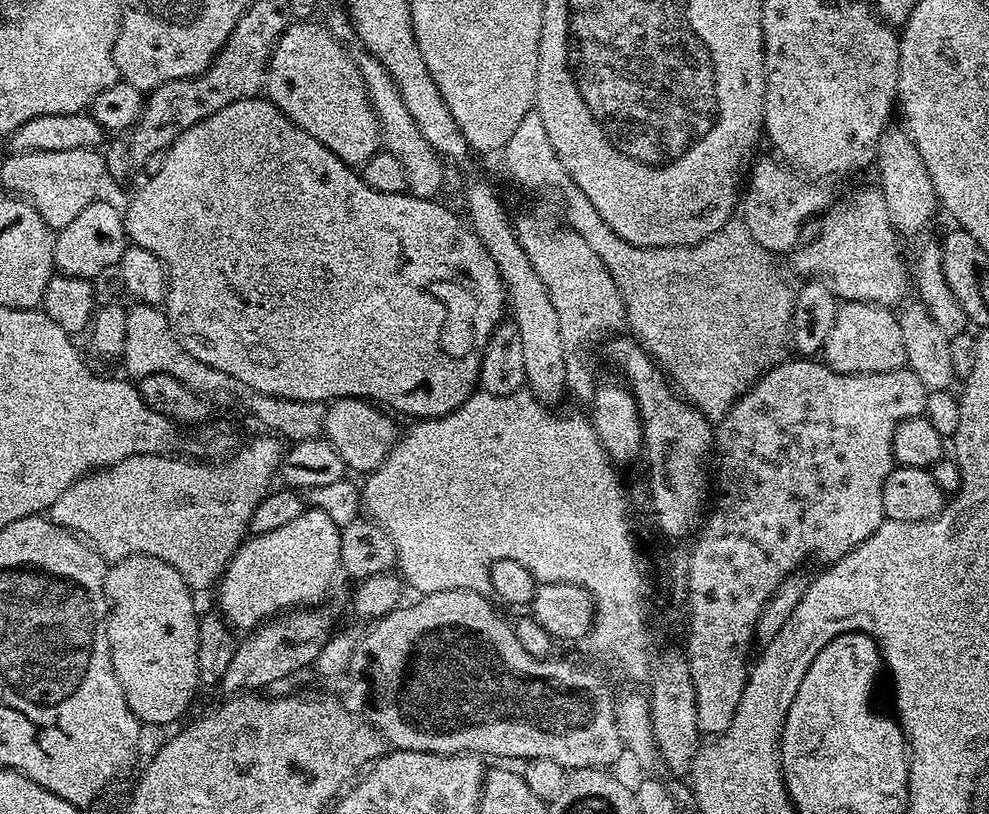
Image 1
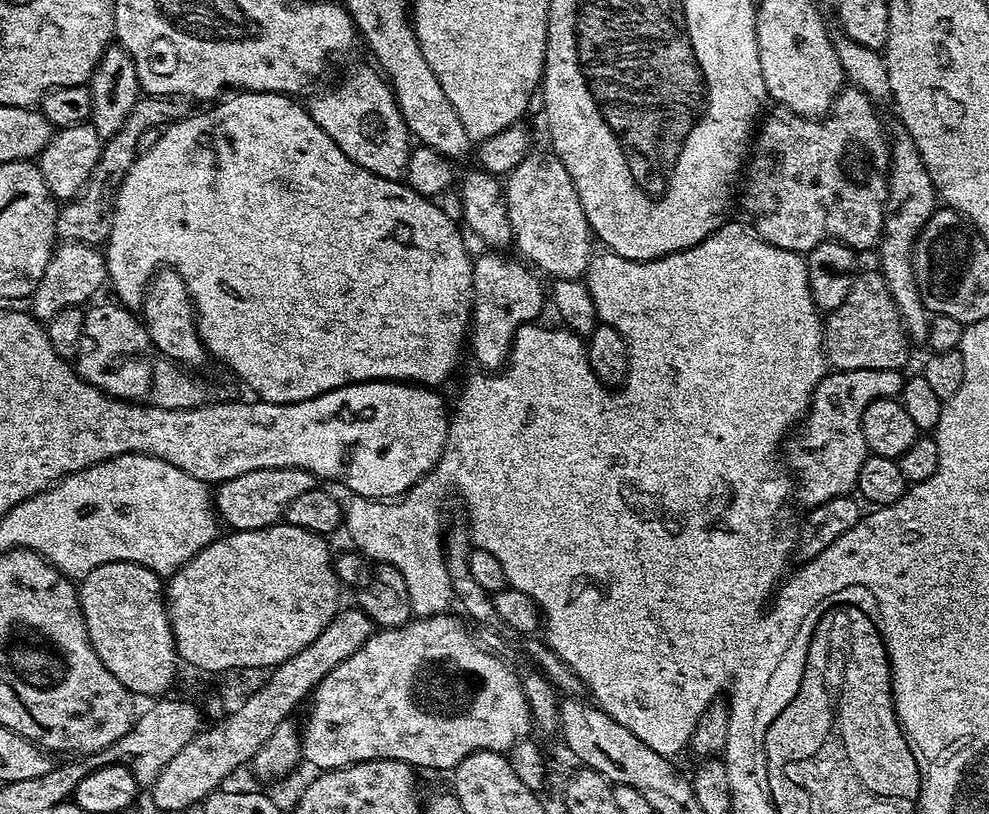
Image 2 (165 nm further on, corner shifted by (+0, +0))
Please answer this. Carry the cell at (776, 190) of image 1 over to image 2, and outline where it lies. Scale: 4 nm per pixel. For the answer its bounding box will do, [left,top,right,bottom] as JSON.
[742,86,888,254]

